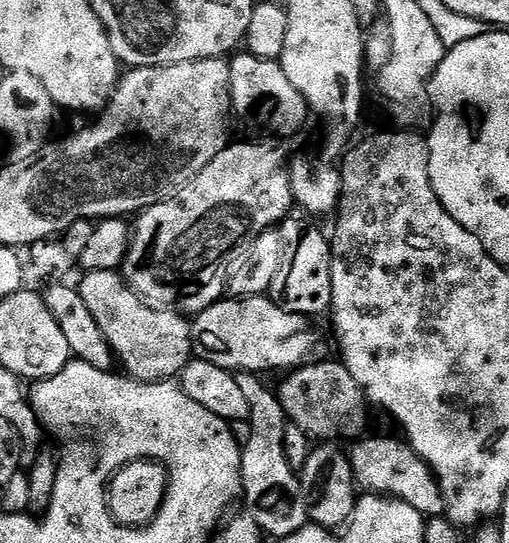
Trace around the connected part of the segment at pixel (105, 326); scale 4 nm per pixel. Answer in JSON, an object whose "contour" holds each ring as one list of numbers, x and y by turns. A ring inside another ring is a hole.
{"contour":[[93,270,83,275,85,278,78,282,78,289,86,308,102,328,106,340,112,345,112,353,124,365,123,373,138,382,163,382,172,380,179,375,185,364,193,357,192,327,185,315,177,314,174,310,165,310,149,306,131,285,123,273,114,270]]}

